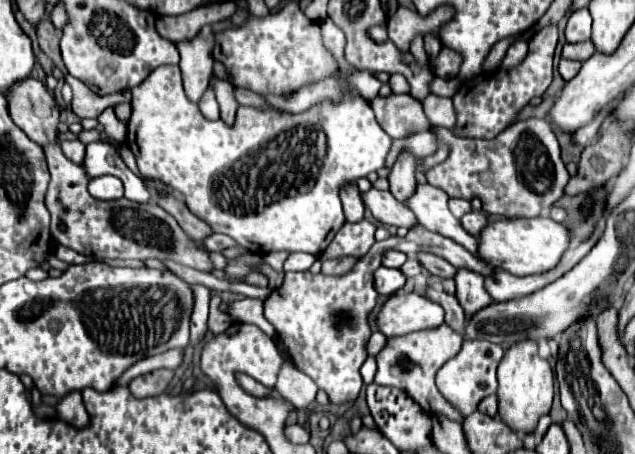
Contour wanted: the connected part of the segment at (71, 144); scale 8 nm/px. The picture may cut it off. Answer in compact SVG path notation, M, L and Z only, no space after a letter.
M74 139L74 141L62 141L60 143L62 145L62 151L64 151L64 155L72 161L72 163L82 163L84 161L84 143L80 143L78 139Z

